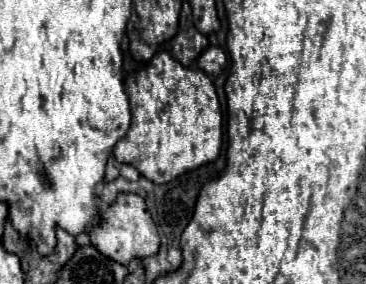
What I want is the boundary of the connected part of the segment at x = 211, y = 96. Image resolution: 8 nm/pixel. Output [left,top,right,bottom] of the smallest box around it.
[113,52,223,184]

